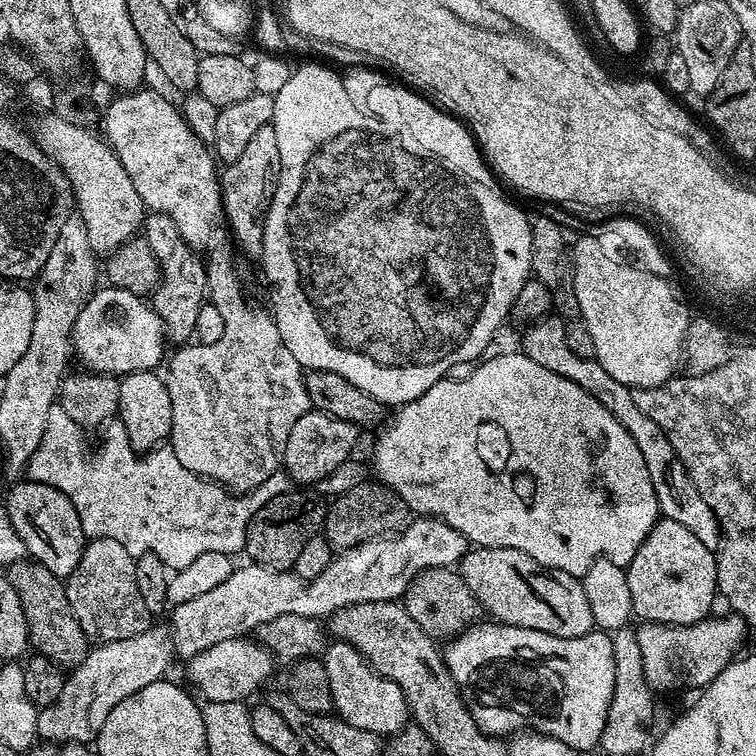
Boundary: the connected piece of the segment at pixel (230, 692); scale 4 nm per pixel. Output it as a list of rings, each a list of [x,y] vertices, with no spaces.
[[[237,638],[218,642],[187,661],[191,687],[204,695],[207,702],[244,702],[272,676],[274,657],[252,638]]]

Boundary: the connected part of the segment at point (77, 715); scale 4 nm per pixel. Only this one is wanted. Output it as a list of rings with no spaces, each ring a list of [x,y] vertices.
[[[150,626],[142,634],[138,634],[134,638],[122,638],[114,642],[106,642],[105,644],[97,643],[95,647],[89,650],[84,660],[71,669],[64,677],[64,685],[58,694],[58,698],[54,698],[54,702],[50,702],[45,708],[39,709],[36,713],[36,734],[41,741],[51,742],[57,746],[61,744],[83,744],[85,746],[91,745],[95,741],[96,735],[102,730],[102,722],[106,722],[106,717],[110,715],[110,710],[114,710],[114,706],[118,706],[118,702],[122,702],[122,698],[130,698],[130,694],[138,694],[138,690],[142,690],[142,686],[150,686],[154,682],[165,679],[168,668],[168,663],[174,660],[174,649],[172,646],[172,638],[167,627],[156,628],[157,626]]]

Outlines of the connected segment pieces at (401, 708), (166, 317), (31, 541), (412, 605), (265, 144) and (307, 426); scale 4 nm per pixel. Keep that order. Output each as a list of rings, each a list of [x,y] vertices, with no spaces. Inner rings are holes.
[[[333,639],[325,647],[322,659],[326,668],[326,679],[330,682],[330,694],[335,715],[341,720],[358,726],[358,730],[370,730],[377,736],[386,738],[409,723],[408,703],[402,690],[390,678],[379,676],[368,665],[367,660],[354,646]]]
[[[148,212],[142,225],[142,239],[148,243],[150,250],[160,263],[160,282],[155,292],[151,293],[150,303],[160,321],[164,323],[164,334],[173,345],[184,346],[193,339],[198,310],[206,303],[208,283],[204,273],[205,261],[200,260],[197,251],[178,234],[178,226],[166,214]]]
[[[31,478],[21,479],[11,487],[6,501],[8,517],[10,522],[14,522],[14,530],[18,530],[18,538],[22,538],[25,553],[35,563],[52,571],[56,577],[67,578],[78,564],[86,543],[78,510],[74,510],[74,502],[70,502],[62,490]]]
[[[455,567],[431,568],[419,572],[404,591],[402,603],[406,614],[410,614],[410,618],[414,618],[418,626],[422,626],[424,633],[440,642],[472,627],[482,616],[480,603]]]
[[[271,124],[262,126],[246,142],[246,148],[234,162],[227,165],[219,173],[220,201],[224,207],[226,228],[232,231],[236,244],[252,258],[259,258],[262,254],[262,238],[264,237],[264,213],[272,192],[280,177],[280,155],[278,154],[278,138],[274,134]]]
[[[304,410],[297,415],[294,430],[290,430],[290,438],[286,438],[286,450],[282,468],[289,481],[300,486],[314,486],[320,479],[325,479],[332,470],[341,466],[353,455],[352,447],[356,444],[358,429],[356,425],[327,416],[325,412]]]

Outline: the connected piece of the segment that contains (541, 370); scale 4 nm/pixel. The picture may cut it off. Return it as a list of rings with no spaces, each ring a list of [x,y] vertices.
[[[506,350],[498,358],[481,359],[472,368],[468,378],[452,381],[447,378],[439,380],[426,394],[414,398],[408,404],[399,405],[396,420],[389,419],[379,429],[380,437],[376,440],[376,449],[370,457],[371,471],[375,479],[385,488],[396,492],[402,502],[413,513],[420,516],[434,516],[445,520],[454,530],[466,538],[469,545],[477,548],[513,548],[522,550],[534,558],[544,568],[562,570],[571,576],[584,577],[586,570],[601,558],[614,562],[614,566],[627,569],[628,564],[638,554],[638,548],[657,520],[661,519],[658,498],[654,486],[650,482],[650,474],[646,470],[646,461],[642,459],[642,450],[638,450],[638,442],[630,438],[630,430],[598,402],[578,382],[570,382],[570,378],[562,378],[562,374],[554,374],[546,370],[546,366],[538,366],[534,358],[530,358],[523,350]]]

